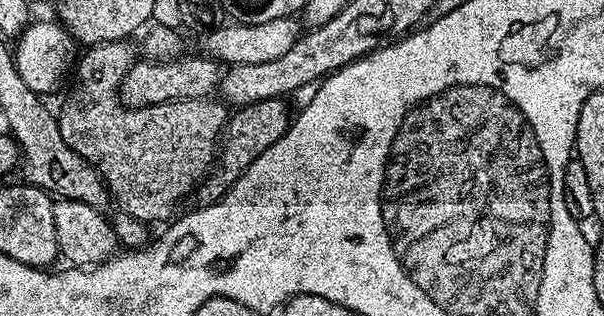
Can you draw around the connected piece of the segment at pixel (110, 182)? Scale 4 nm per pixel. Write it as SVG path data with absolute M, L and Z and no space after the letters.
M127 40L100 42L84 49L73 70L75 83L57 117L65 144L103 178L120 211L146 224L167 224L176 217L179 201L216 165L229 110L211 96L145 108L125 106L119 99L119 85L137 61L131 44Z

